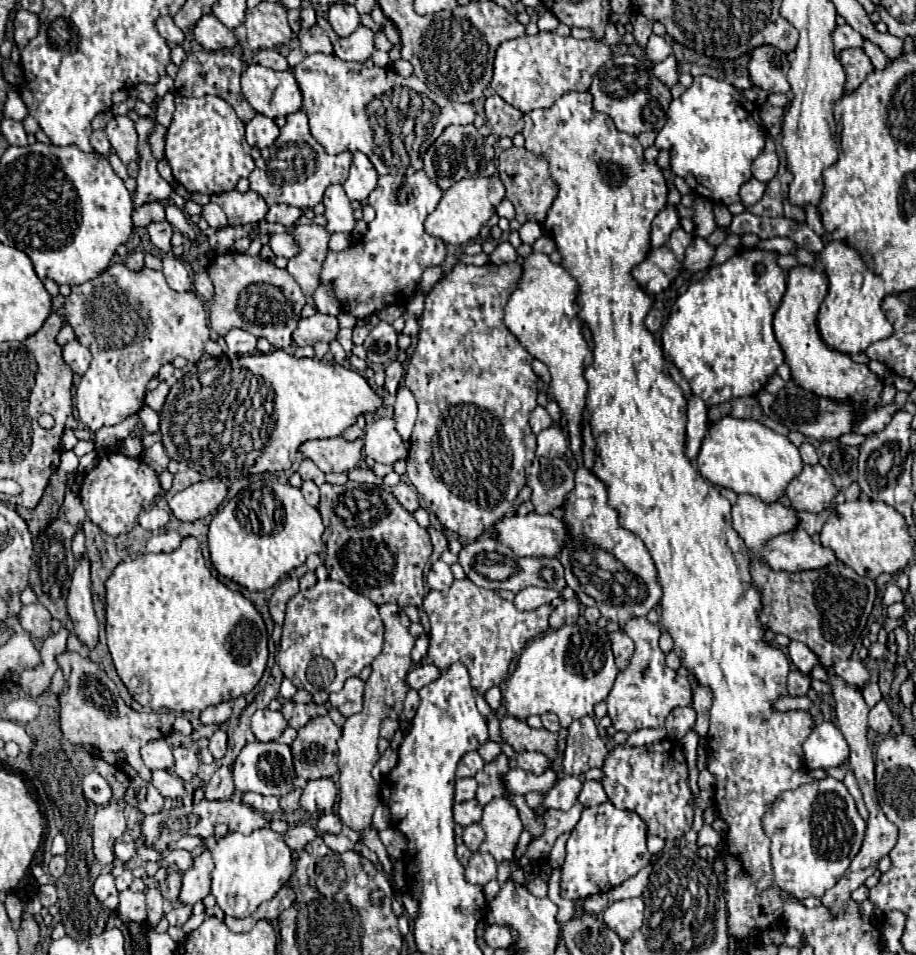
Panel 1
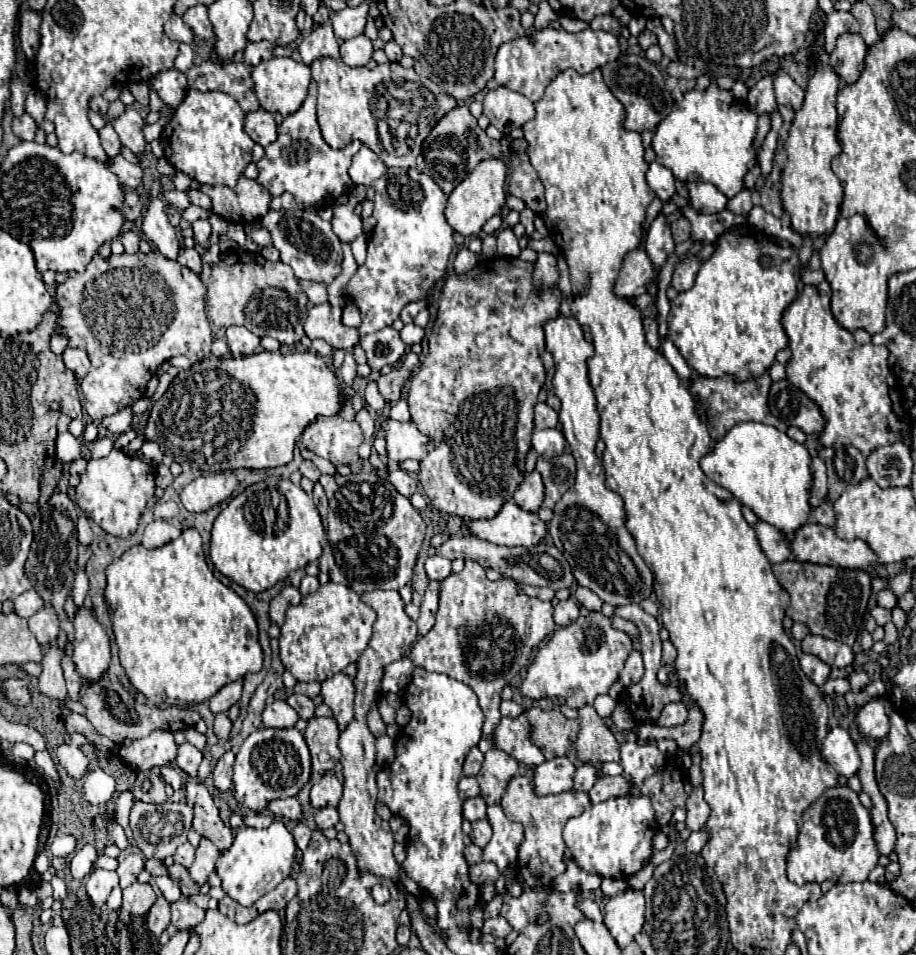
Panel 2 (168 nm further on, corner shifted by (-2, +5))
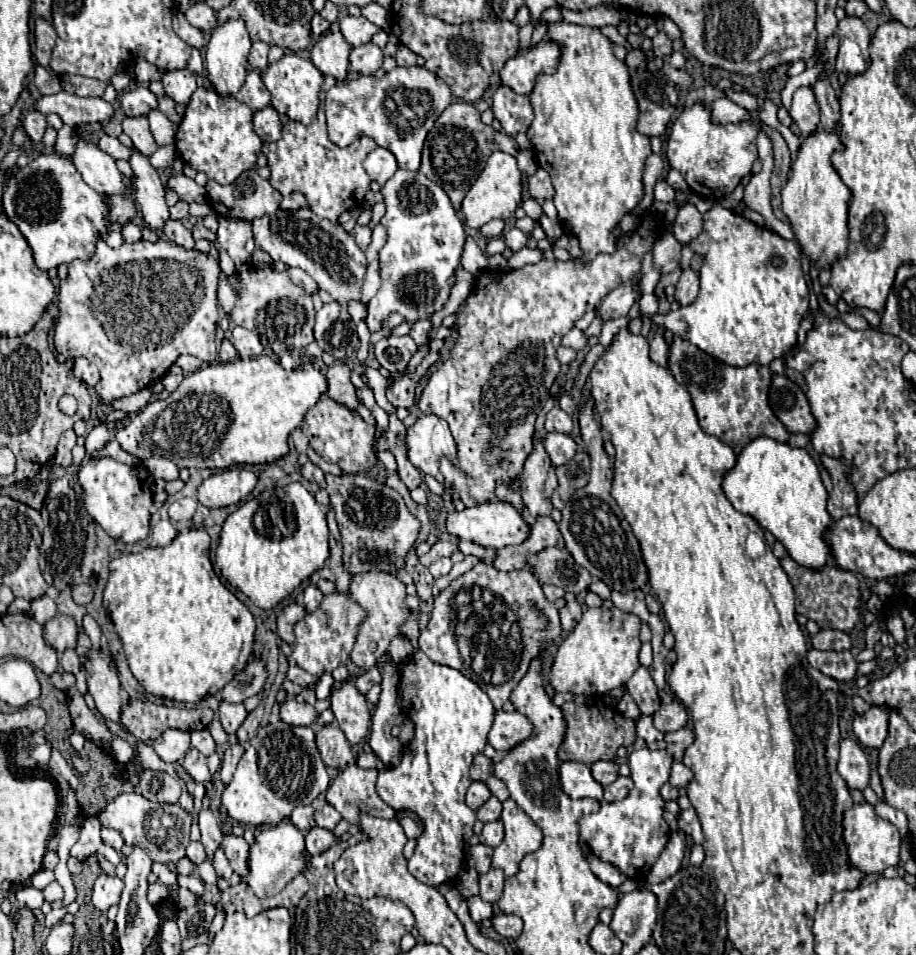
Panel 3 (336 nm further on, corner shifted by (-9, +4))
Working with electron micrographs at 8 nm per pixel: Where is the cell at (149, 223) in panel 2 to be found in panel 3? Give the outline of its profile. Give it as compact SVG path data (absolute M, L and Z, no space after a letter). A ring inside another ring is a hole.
M134 150L130 156L130 166L134 174L134 186L136 186L136 202L142 210L142 216L146 224L152 230L162 230L164 222L168 220L170 212L164 202L164 184L156 172L156 168L150 164L150 158L142 152Z

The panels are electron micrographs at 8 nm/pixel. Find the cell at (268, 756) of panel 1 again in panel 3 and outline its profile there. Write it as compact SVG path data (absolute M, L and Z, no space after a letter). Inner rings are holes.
M282 720L258 730L250 748L242 754L234 778L222 792L222 806L228 816L246 826L276 826L298 804L312 804L328 788L328 772L308 726L290 726Z

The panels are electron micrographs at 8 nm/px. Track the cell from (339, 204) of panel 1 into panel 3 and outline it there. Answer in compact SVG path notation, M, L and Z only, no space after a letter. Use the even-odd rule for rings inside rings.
M354 226L352 238L356 240L356 244L358 244L360 250L366 250L366 248L368 248L368 244L370 244L370 234L372 234L372 230L370 230L368 226Z

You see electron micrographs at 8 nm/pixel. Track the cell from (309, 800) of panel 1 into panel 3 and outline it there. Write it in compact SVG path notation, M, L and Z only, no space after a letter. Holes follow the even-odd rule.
M352 764L332 780L326 792L326 800L348 820L350 834L360 832L360 812L376 818L396 818L394 808L390 808L376 792L376 776L378 770L366 770Z

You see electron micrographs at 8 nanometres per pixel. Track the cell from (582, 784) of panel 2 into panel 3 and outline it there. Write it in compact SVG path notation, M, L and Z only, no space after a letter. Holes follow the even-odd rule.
M598 760L598 762L592 764L592 776L602 786L608 786L608 784L612 784L618 778L618 764L612 762L612 760L608 760L608 762Z

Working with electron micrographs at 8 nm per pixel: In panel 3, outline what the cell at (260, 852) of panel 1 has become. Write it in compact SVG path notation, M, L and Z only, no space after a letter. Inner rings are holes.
M282 820L278 826L262 828L256 834L256 842L250 846L250 874L246 878L248 886L256 896L266 898L278 894L294 876L306 870L306 846L304 834L290 824L290 820Z

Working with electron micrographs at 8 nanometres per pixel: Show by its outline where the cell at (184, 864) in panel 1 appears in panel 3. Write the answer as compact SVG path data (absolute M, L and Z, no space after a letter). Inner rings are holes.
M190 842L186 848L186 856L194 862L194 864L202 864L206 860L206 852L202 842Z

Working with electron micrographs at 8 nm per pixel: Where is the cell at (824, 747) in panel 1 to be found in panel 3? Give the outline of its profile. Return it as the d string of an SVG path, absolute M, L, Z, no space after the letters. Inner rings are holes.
M842 740L840 744L840 758L838 758L838 772L844 778L846 786L852 790L864 790L870 782L870 764L866 754L862 752L860 744L854 740Z

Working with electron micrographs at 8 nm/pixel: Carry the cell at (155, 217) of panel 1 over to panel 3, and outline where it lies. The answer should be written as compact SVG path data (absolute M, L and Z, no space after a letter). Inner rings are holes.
M108 196L106 204L110 204L110 212L108 212L108 220L112 224L126 224L132 220L132 216L136 214L134 202L128 196Z

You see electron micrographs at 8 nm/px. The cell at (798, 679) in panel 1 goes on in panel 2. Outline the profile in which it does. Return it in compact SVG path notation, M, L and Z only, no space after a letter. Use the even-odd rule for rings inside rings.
M801 655L799 663L801 663L801 671L811 679L811 683L823 685L829 679L831 667L827 663L823 663L819 657L815 657L815 655Z

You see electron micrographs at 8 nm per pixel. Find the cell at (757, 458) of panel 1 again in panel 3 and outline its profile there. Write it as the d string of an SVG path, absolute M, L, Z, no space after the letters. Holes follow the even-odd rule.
M756 438L742 450L736 466L724 476L722 488L732 506L770 530L796 564L804 568L824 568L828 564L830 548L822 540L822 532L832 524L826 510L828 494L814 460L804 448L792 448L772 438Z

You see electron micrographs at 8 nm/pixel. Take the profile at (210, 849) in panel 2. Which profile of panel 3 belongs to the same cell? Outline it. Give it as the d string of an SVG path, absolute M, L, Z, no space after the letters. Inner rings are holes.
M210 808L200 810L200 832L202 832L202 844L206 848L208 858L212 860L216 848L222 842L222 830L220 830L220 818L218 812L212 812Z

